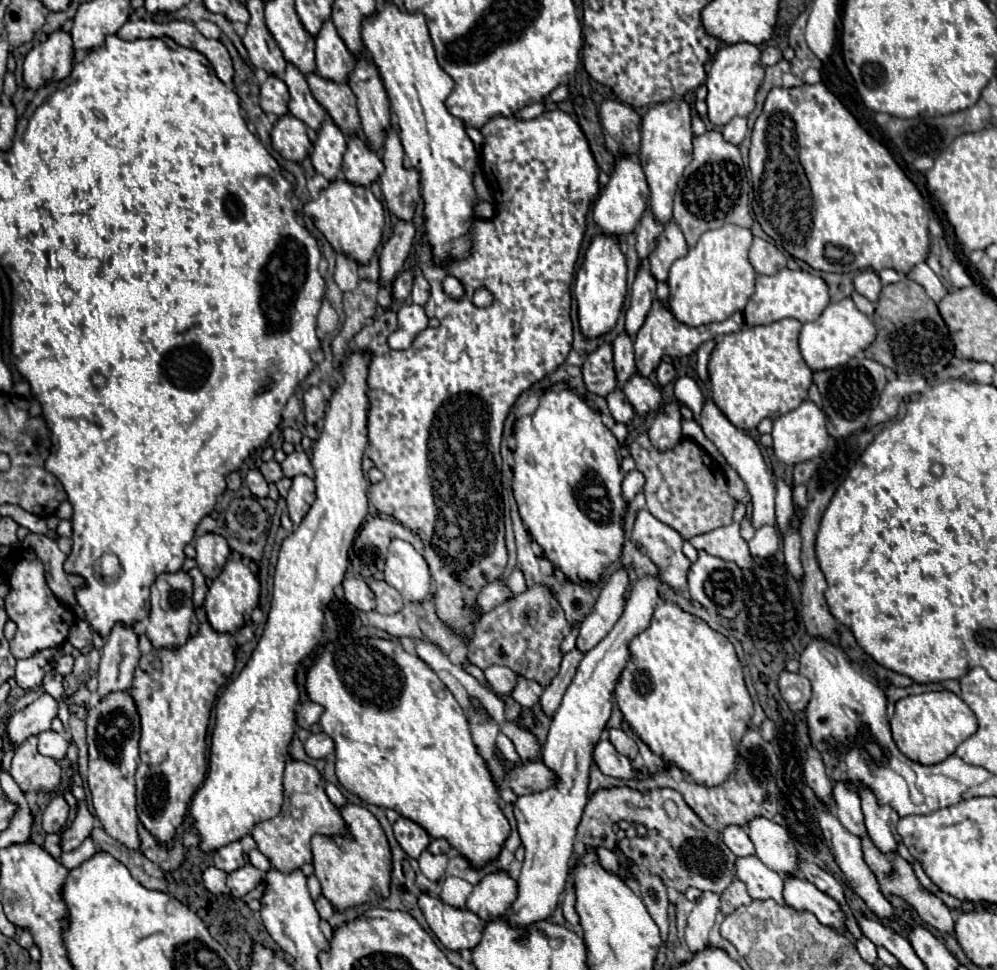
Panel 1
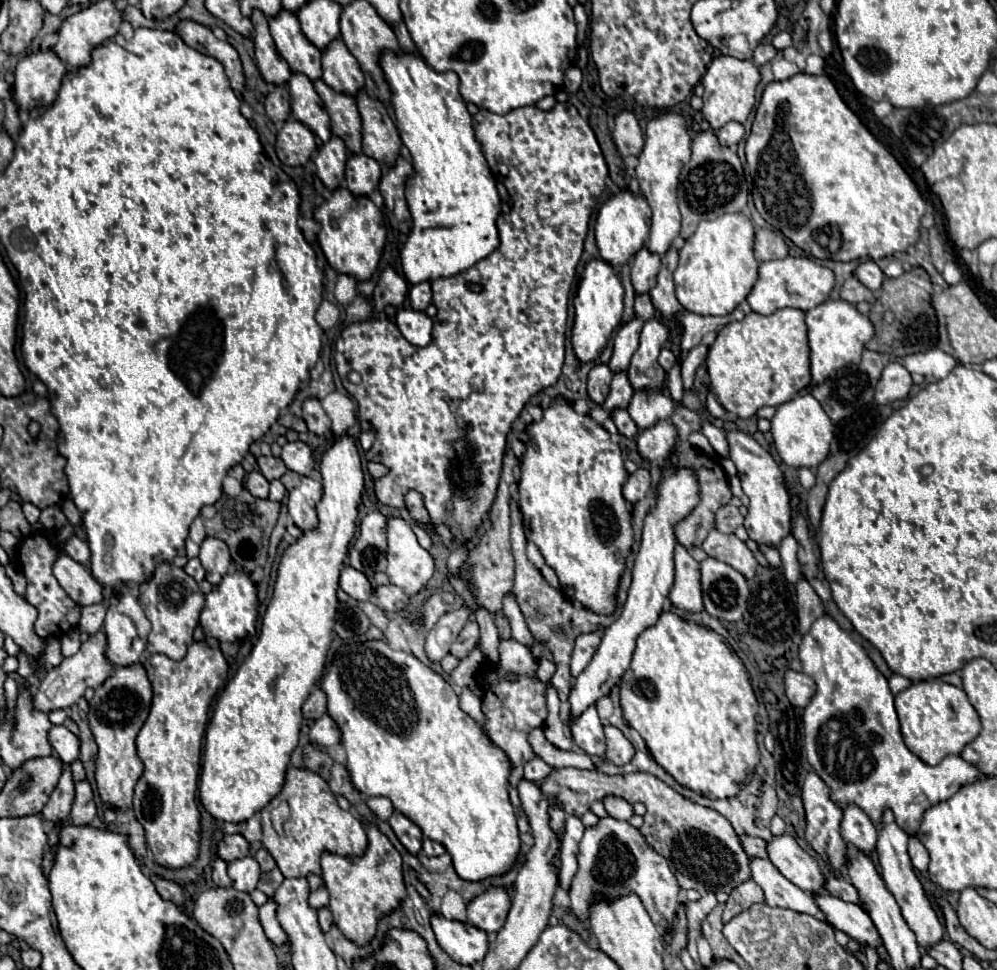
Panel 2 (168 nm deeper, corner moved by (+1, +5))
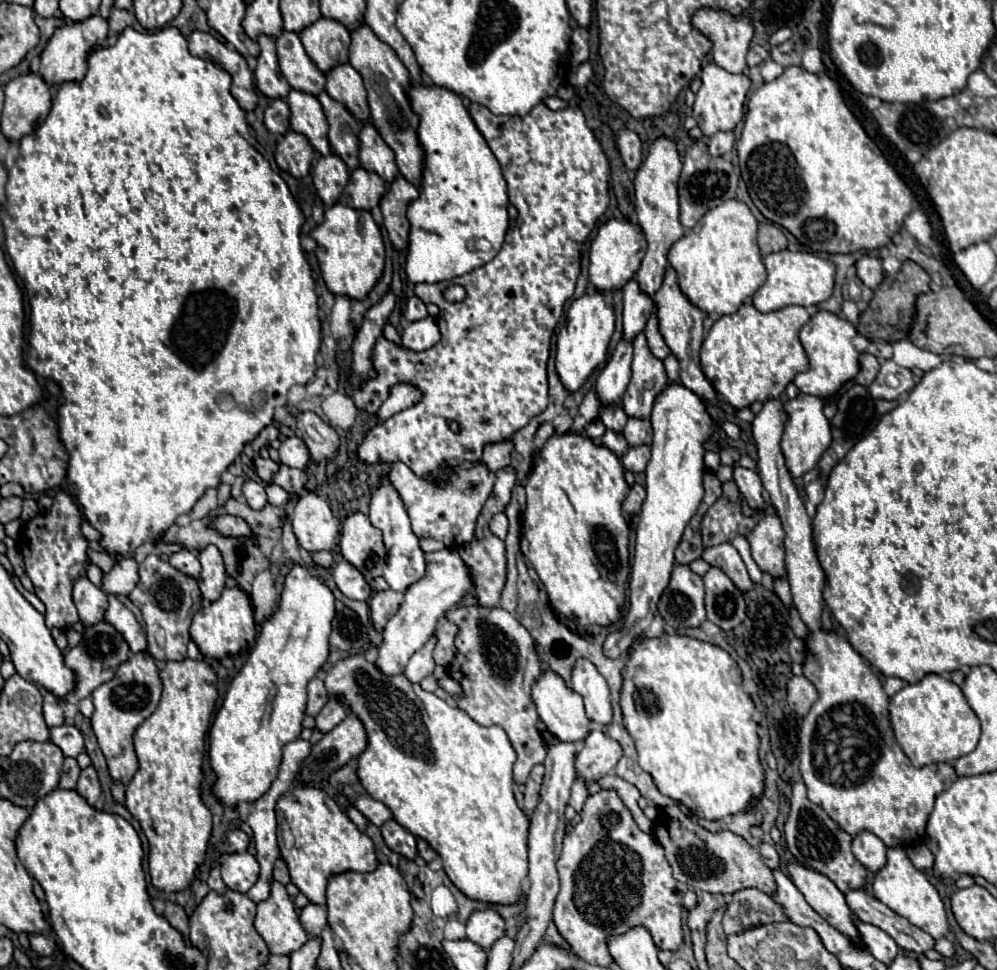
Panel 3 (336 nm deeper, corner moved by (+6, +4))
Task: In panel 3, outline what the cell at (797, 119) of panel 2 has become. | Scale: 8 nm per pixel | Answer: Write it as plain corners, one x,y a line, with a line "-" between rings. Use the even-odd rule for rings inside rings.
788,66
776,80
762,84
748,100
744,128
736,148
742,178
758,210
816,252
848,254
862,248
882,248
892,242
892,234
900,230
904,218
916,205
910,188
848,110
838,84
824,72
812,74
800,66

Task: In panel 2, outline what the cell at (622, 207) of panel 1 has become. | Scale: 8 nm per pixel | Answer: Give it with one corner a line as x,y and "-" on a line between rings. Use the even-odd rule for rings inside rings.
621,189
615,195
611,195
597,213
595,219
595,239
599,247
599,257
607,259
611,265
623,265
635,255
649,237
649,225
651,225
651,207
647,199
639,193
633,195
629,189

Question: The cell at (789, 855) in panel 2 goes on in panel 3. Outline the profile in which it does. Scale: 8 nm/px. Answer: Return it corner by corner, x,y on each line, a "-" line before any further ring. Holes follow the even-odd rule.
796,862
788,864
788,872
796,888
804,894
806,902
836,930
846,934
854,944
862,944
858,928
856,928
856,914
848,906
846,896
836,888
836,884
810,868
804,868

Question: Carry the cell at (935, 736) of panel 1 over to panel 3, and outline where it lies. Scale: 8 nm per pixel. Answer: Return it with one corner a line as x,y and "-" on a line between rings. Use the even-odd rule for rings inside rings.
926,674
920,682
904,686
900,692
896,692
890,698
890,724
896,736
896,742
904,750
904,754
910,758
914,766
926,766
926,764
938,764
938,762
956,762
960,756
970,754
980,738
980,722
970,704
966,702
962,690
952,682
938,674

